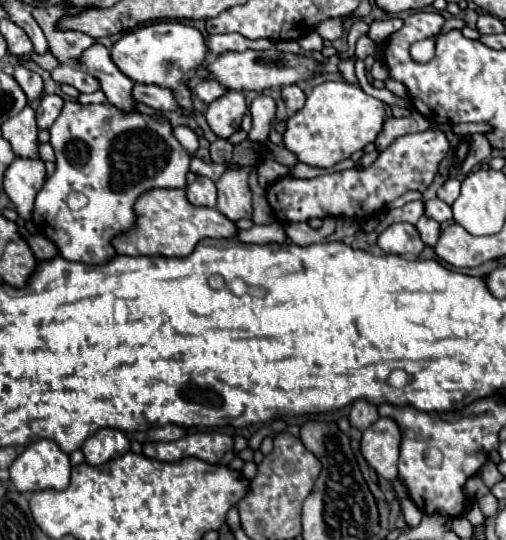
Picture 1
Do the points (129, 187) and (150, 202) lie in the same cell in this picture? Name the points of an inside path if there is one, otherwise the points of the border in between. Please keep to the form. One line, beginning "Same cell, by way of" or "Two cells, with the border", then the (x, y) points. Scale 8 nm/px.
Two cells, with the border (125, 233), (133, 228), (135, 220), (133, 207), (136, 205), (141, 193), (146, 193), (149, 189), (158, 188), (185, 189)

